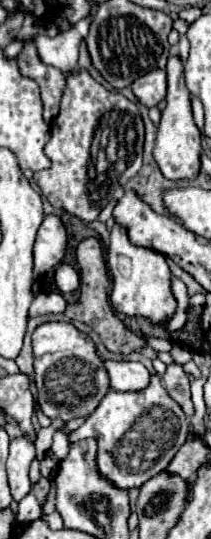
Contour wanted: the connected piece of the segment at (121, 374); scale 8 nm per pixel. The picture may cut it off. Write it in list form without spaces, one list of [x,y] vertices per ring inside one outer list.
[[[105,361],[113,391],[141,391],[151,381],[151,373],[143,363]]]

